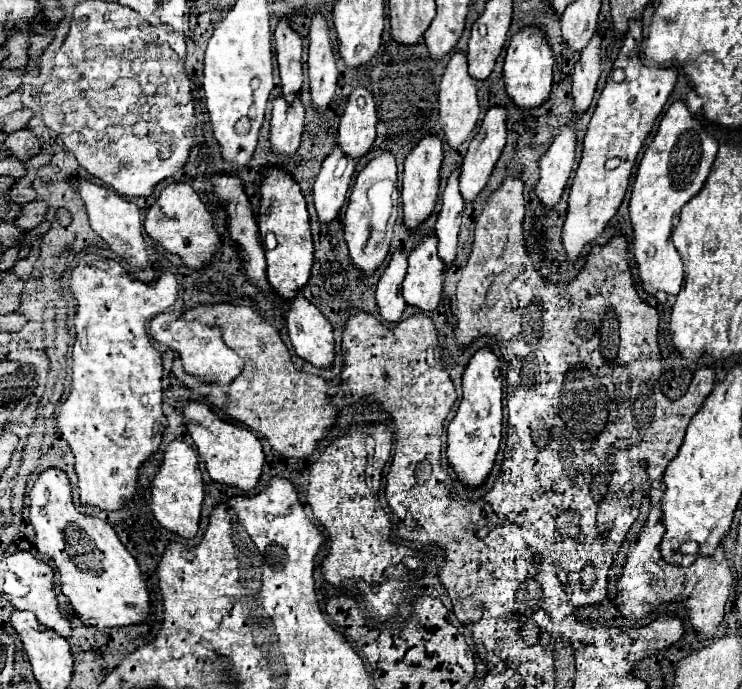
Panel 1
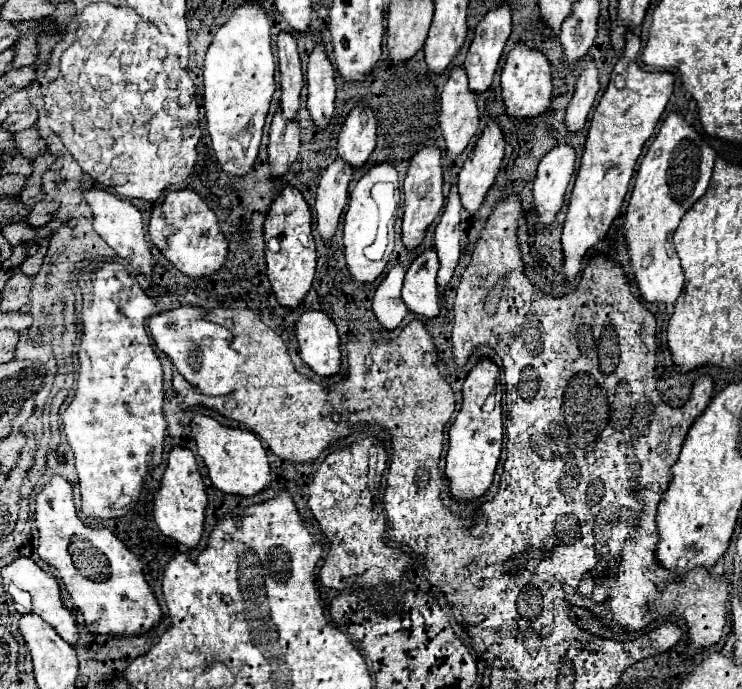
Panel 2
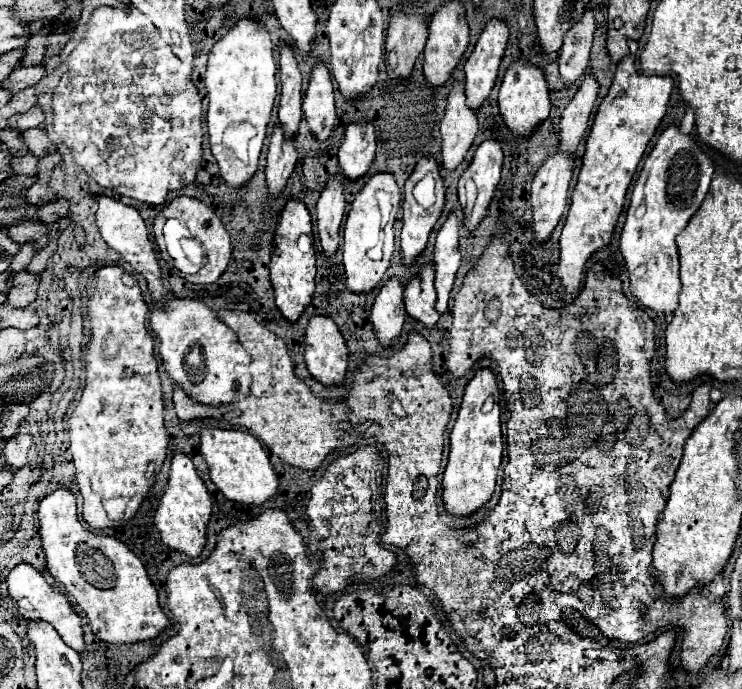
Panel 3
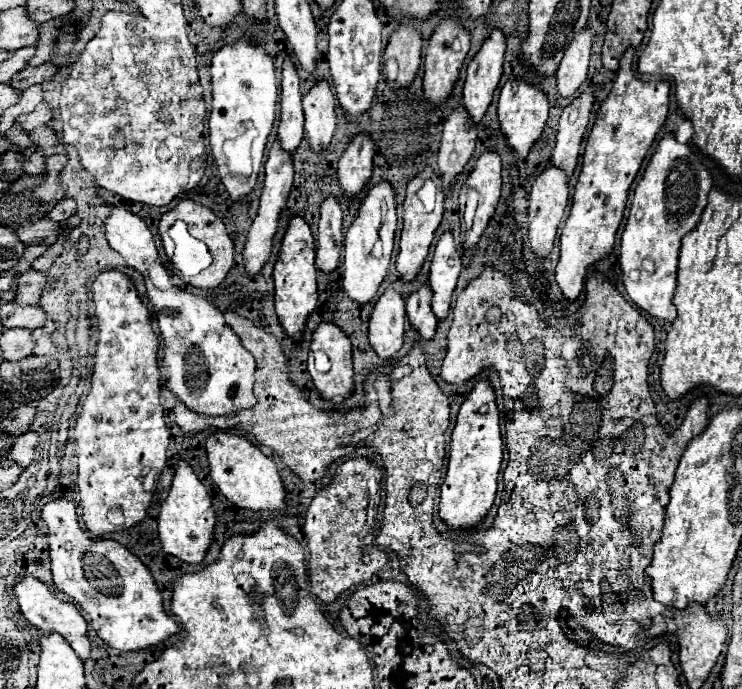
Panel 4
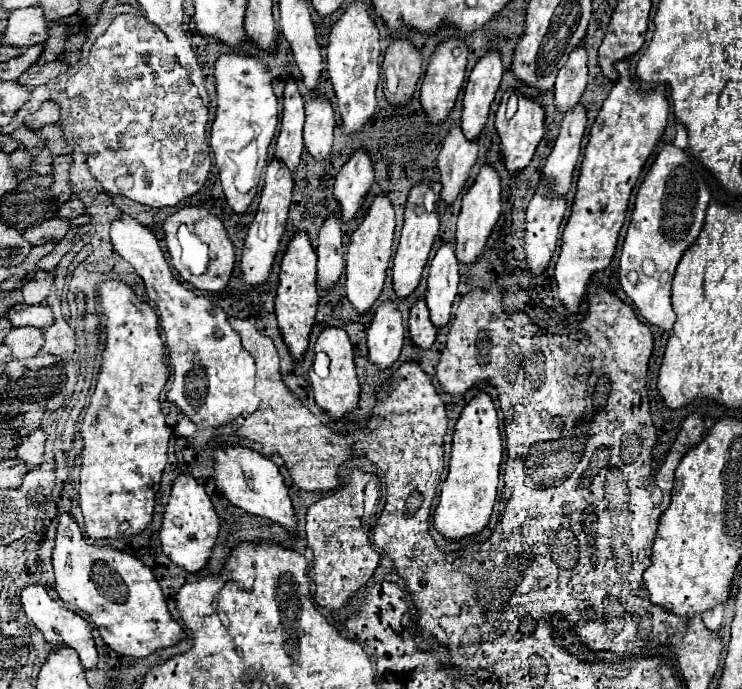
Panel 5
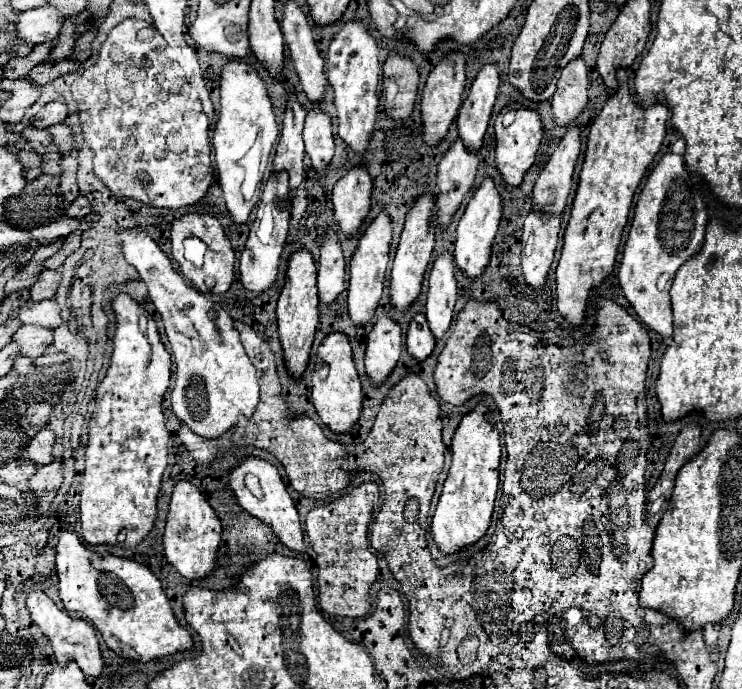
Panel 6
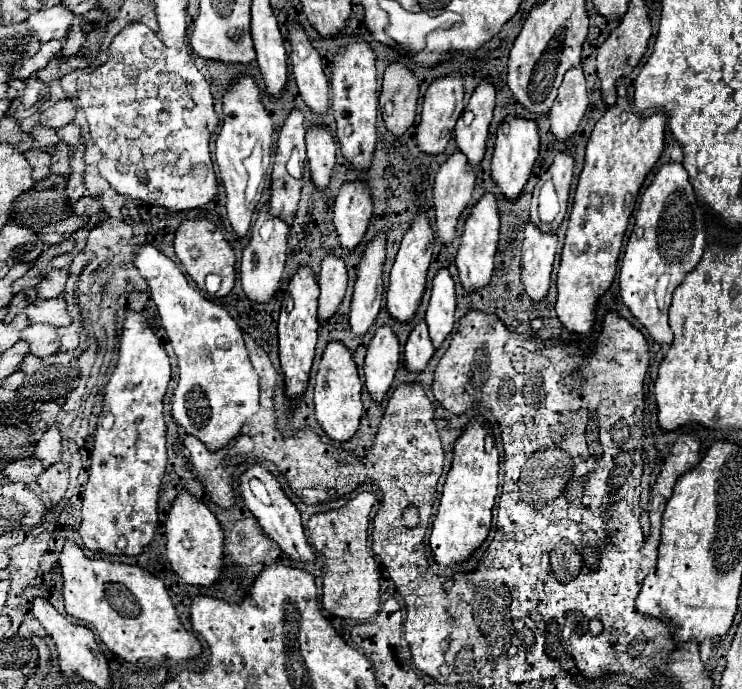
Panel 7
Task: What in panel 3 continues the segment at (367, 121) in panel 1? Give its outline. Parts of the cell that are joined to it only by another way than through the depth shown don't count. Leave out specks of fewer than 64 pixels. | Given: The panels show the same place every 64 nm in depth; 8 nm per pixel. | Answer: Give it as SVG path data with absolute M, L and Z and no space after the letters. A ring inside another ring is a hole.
M372 122L350 124L346 128L344 142L338 150L340 172L350 182L362 178L374 160L374 148L376 148L376 136L374 136Z

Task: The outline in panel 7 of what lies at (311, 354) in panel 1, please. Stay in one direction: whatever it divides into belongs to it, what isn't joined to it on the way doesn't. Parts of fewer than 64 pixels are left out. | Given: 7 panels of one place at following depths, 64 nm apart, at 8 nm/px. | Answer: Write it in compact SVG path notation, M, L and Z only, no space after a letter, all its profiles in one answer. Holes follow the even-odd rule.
M330 342L324 350L320 370L316 376L314 402L316 402L316 420L332 440L346 442L358 432L358 424L362 416L360 390L362 390L362 382L350 350L346 350L346 346L340 342Z

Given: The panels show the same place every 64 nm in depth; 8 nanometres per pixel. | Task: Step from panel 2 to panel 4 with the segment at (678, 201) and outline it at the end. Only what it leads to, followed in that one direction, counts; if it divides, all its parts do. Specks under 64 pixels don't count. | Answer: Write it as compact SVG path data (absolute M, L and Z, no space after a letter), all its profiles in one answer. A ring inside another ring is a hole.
M672 134L664 136L658 142L656 152L652 154L642 180L634 190L634 200L628 216L628 224L622 232L622 246L620 246L620 268L622 268L622 282L630 296L630 300L660 322L674 322L676 306L672 304L672 294L676 290L676 268L678 268L678 252L682 238L696 228L700 216L708 202L708 192L712 188L712 178L708 168L702 162L702 156L692 150L690 144L680 144Z

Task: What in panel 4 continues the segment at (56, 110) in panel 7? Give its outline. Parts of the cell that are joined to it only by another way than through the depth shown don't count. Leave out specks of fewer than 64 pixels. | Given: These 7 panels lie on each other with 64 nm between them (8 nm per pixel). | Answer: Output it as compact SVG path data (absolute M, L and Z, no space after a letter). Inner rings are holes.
M42 102L42 104L36 106L34 112L30 112L28 116L22 116L18 122L22 124L24 130L32 132L32 130L36 130L36 128L48 124L48 122L52 120L52 116L54 116L54 114L52 114L52 106L50 106L48 102Z

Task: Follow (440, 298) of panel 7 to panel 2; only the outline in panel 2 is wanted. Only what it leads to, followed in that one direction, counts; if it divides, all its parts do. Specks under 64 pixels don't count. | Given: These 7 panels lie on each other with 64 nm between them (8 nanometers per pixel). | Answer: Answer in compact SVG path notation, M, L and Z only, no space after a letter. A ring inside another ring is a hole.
M452 186L450 196L446 200L446 210L436 226L436 240L434 240L434 250L440 258L440 270L436 278L440 294L450 284L454 268L458 266L460 260L460 214L462 214L462 204L460 198L456 196L456 186Z

